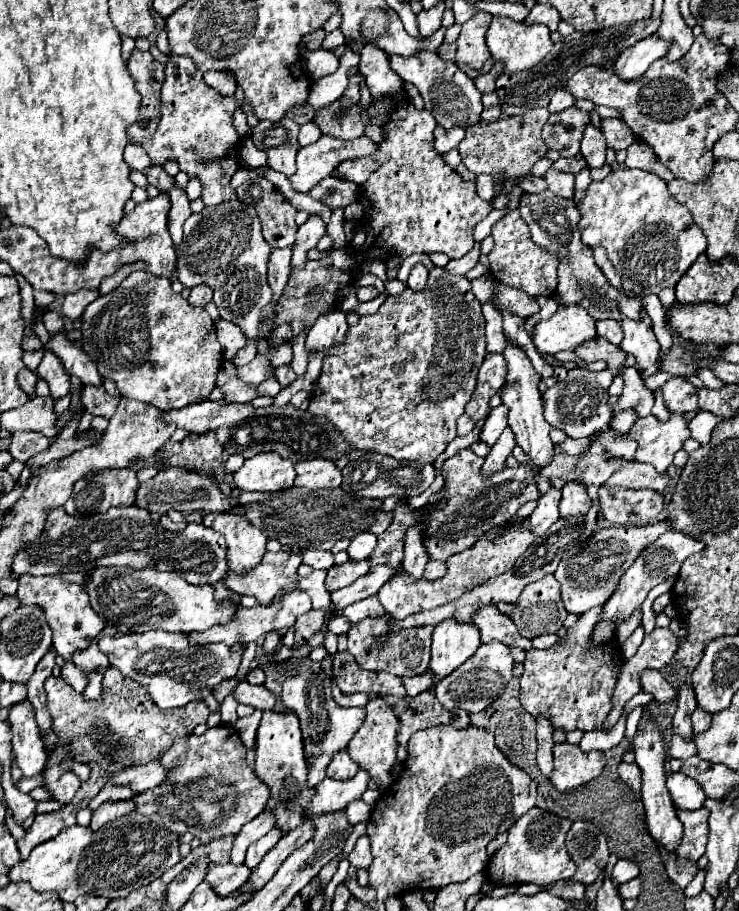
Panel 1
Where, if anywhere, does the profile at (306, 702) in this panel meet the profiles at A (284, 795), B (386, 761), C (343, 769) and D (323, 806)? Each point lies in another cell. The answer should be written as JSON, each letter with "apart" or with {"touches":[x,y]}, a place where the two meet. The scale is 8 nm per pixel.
{"A":{"touches":[303,748]},"B":{"touches":[359,727]},"C":{"touches":[332,759]},"D":{"touches":[319,782]}}

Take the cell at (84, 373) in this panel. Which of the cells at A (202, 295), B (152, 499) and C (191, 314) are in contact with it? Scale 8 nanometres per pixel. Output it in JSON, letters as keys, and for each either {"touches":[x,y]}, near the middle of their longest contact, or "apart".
{"A":"apart","B":"apart","C":{"touches":[93,361]}}

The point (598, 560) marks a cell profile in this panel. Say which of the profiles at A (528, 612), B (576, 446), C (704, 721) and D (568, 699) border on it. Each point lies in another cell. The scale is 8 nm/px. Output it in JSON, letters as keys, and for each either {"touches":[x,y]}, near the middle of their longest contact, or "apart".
{"A":{"touches":[559,593]},"B":"apart","C":"apart","D":{"touches":[591,608]}}

